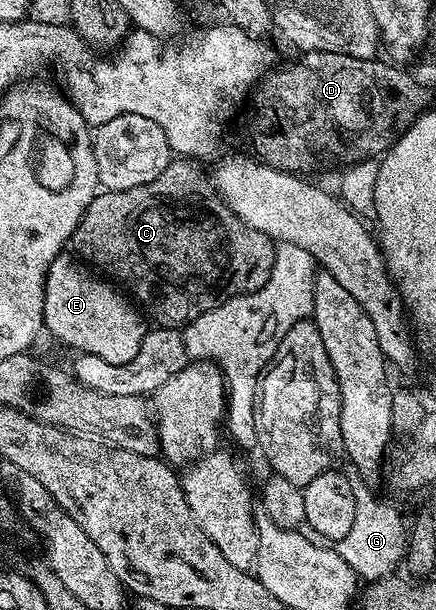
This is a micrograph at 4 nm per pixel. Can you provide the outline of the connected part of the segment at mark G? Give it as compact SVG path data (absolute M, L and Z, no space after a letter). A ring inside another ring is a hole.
M349 471L347 478L354 495L354 526L343 539L337 541L337 552L361 579L377 580L391 575L399 569L397 566L403 563L407 551L406 522L404 524L396 507L374 496L371 485L357 471Z

